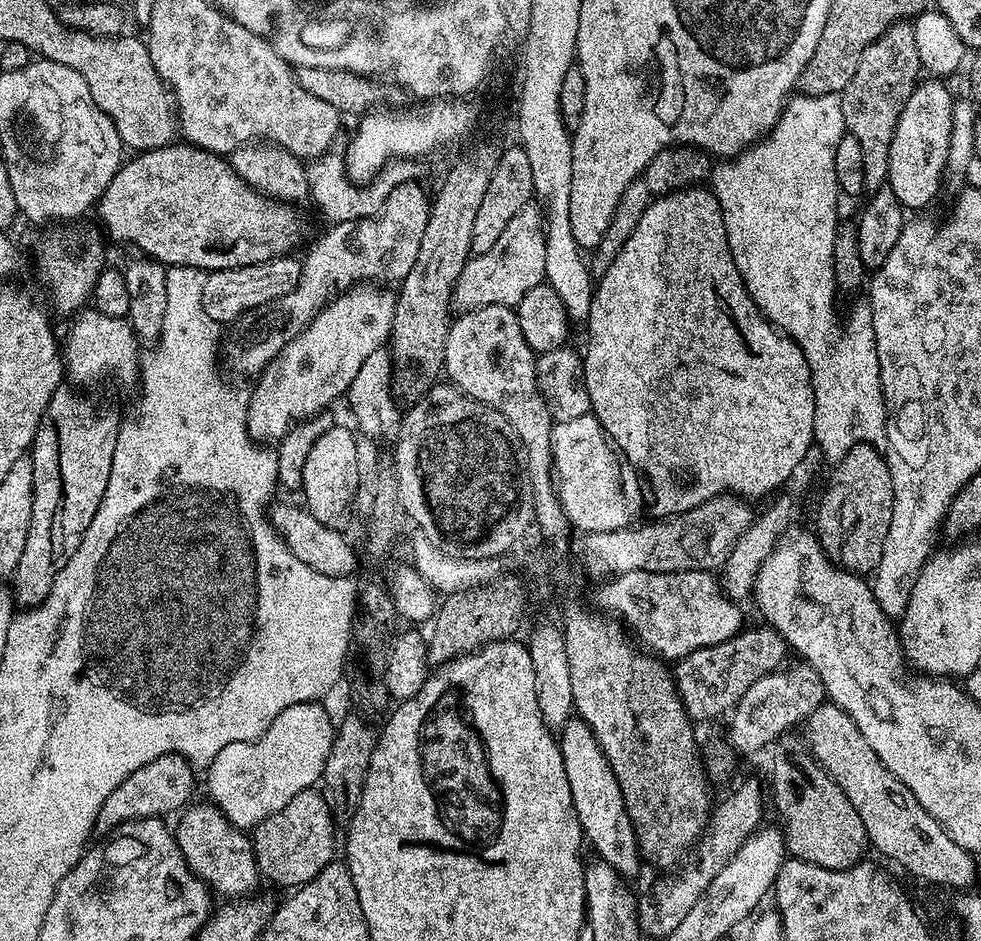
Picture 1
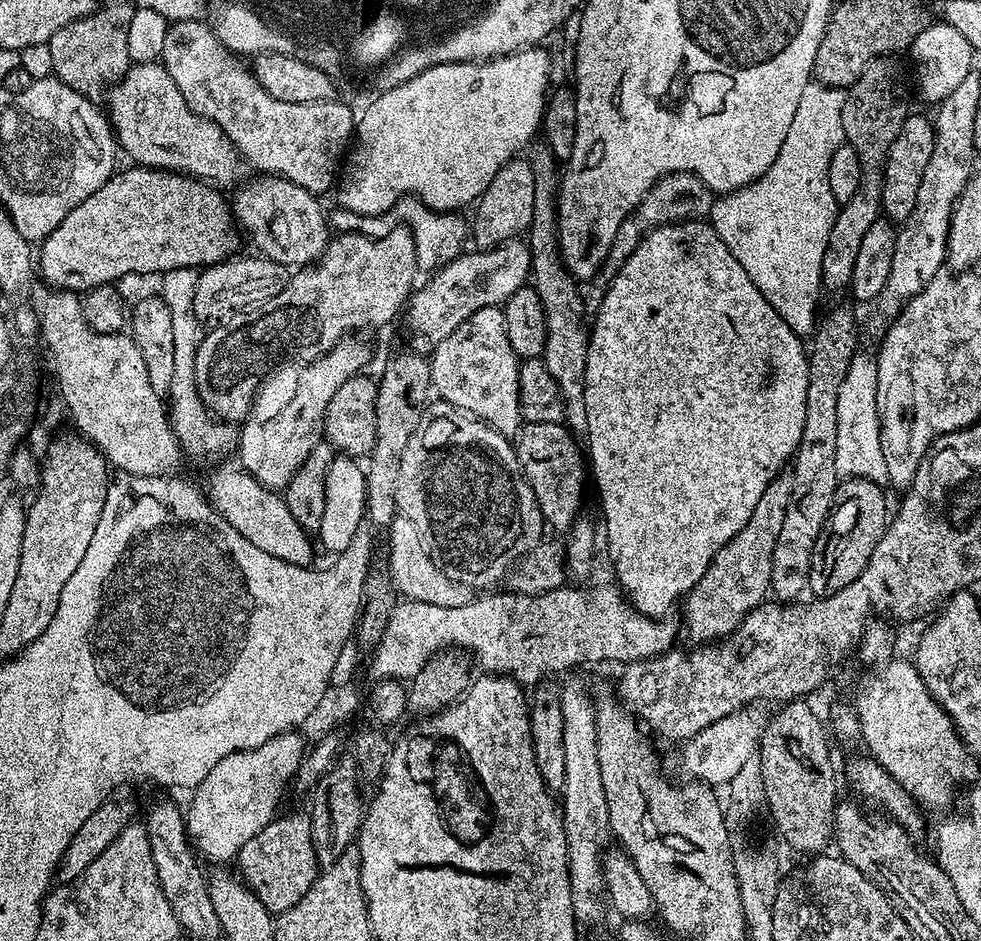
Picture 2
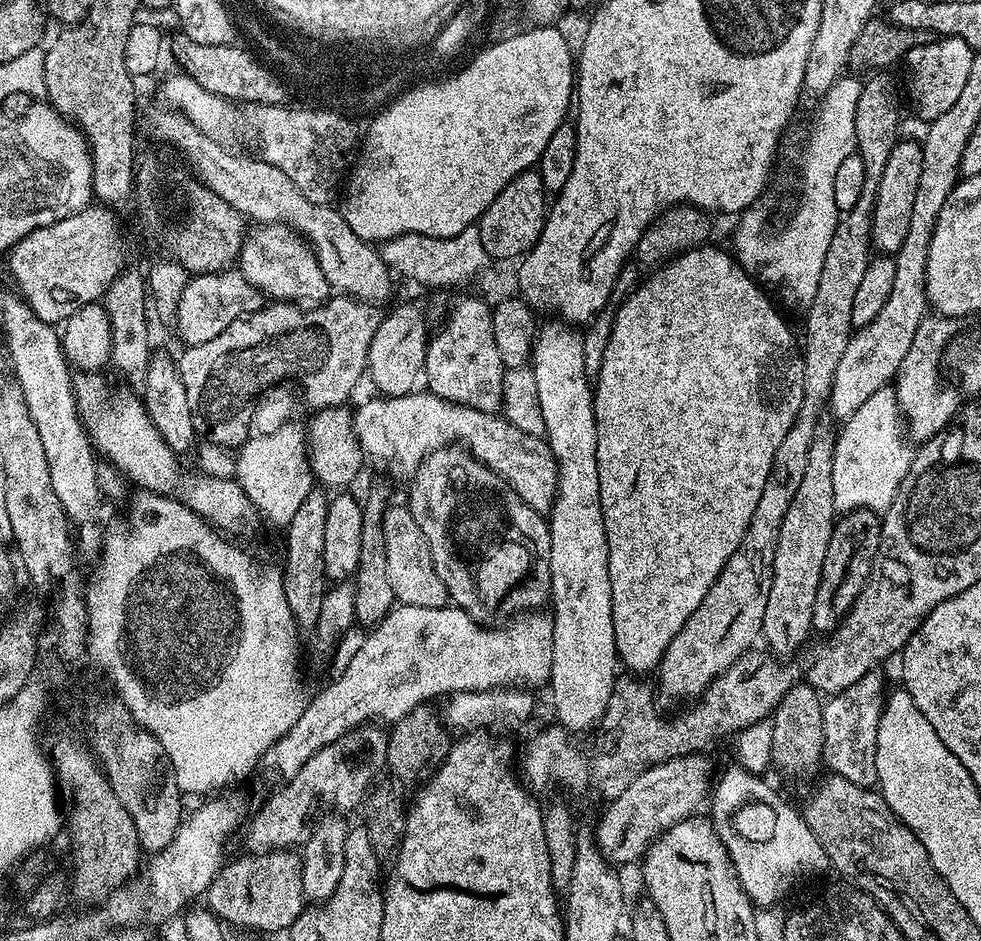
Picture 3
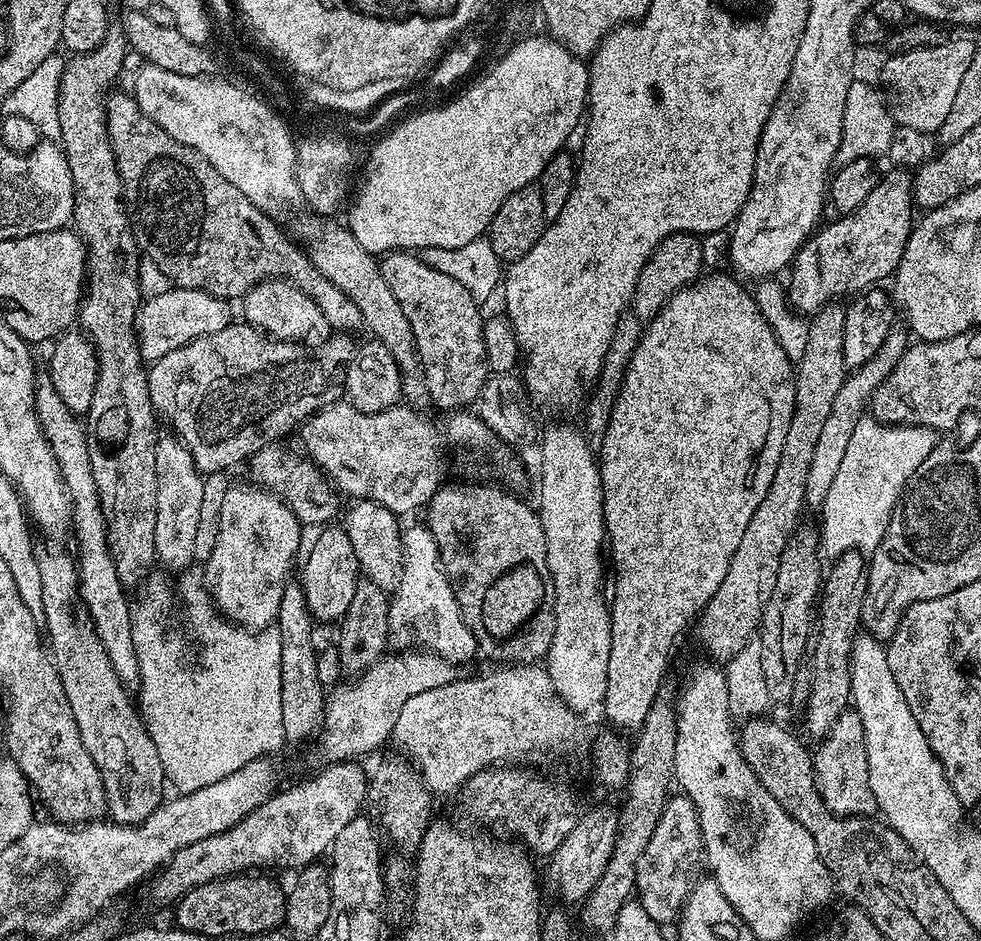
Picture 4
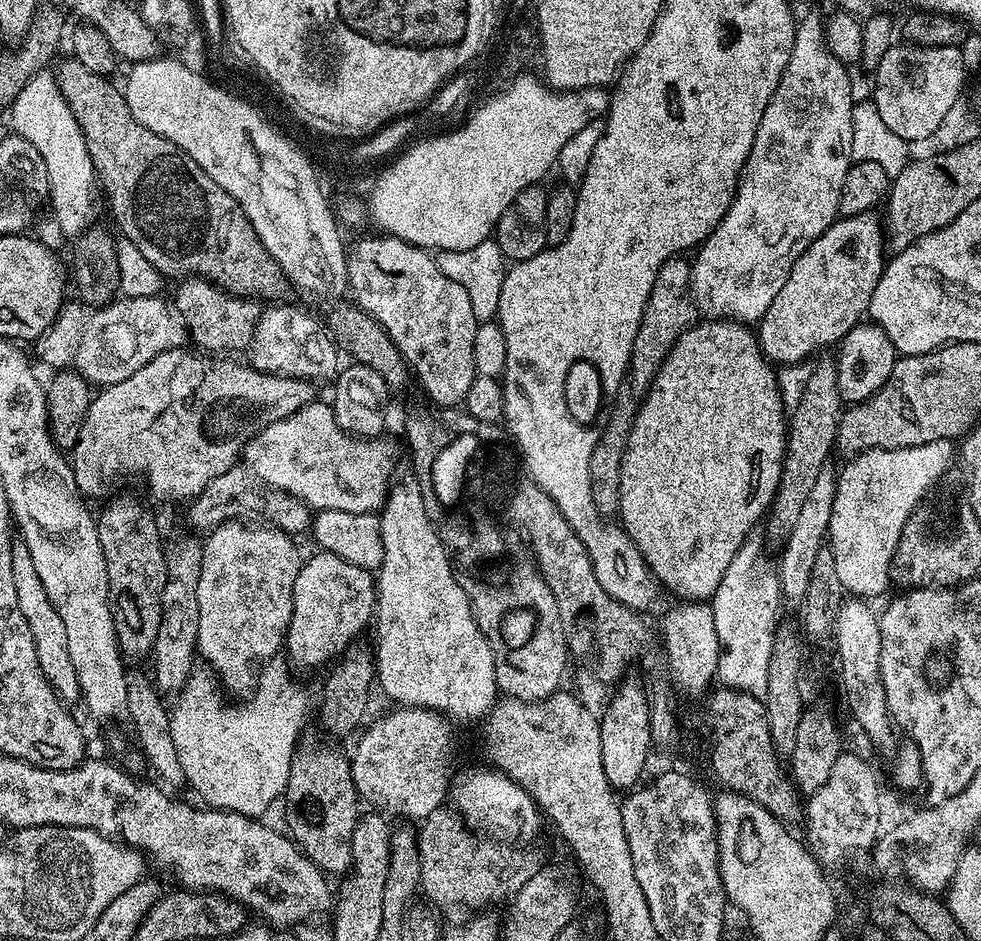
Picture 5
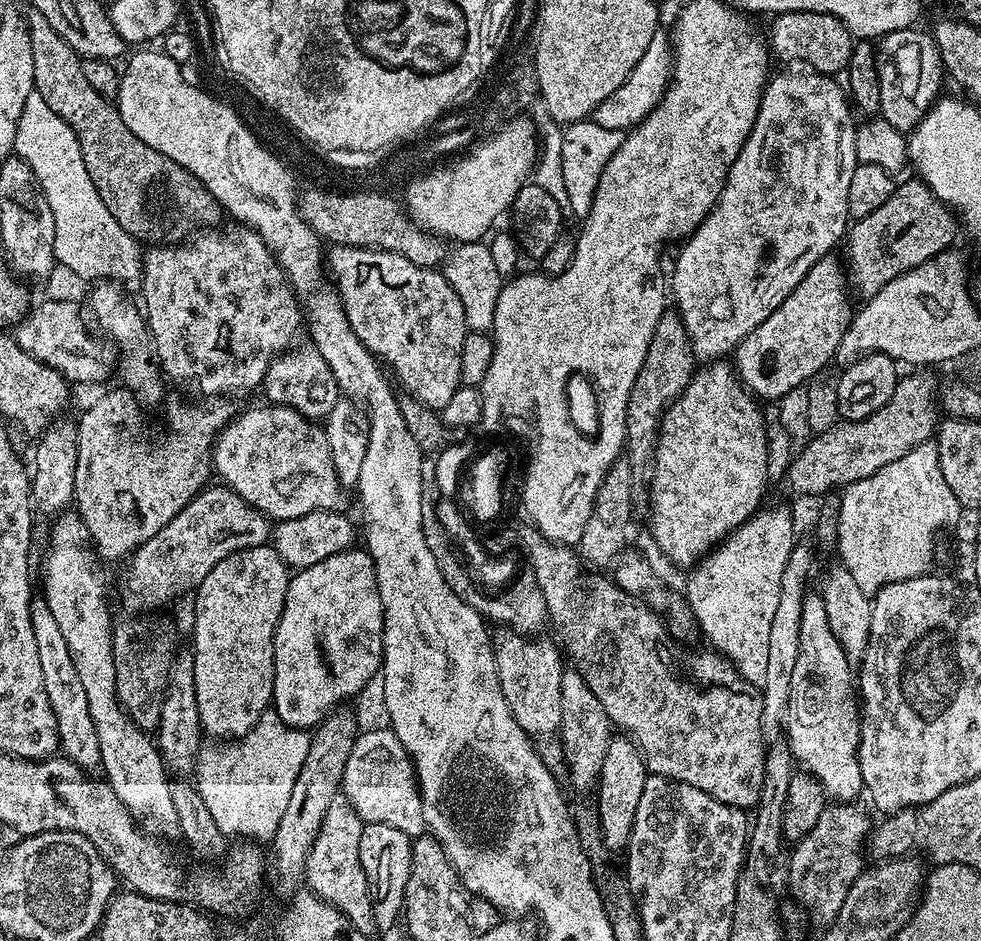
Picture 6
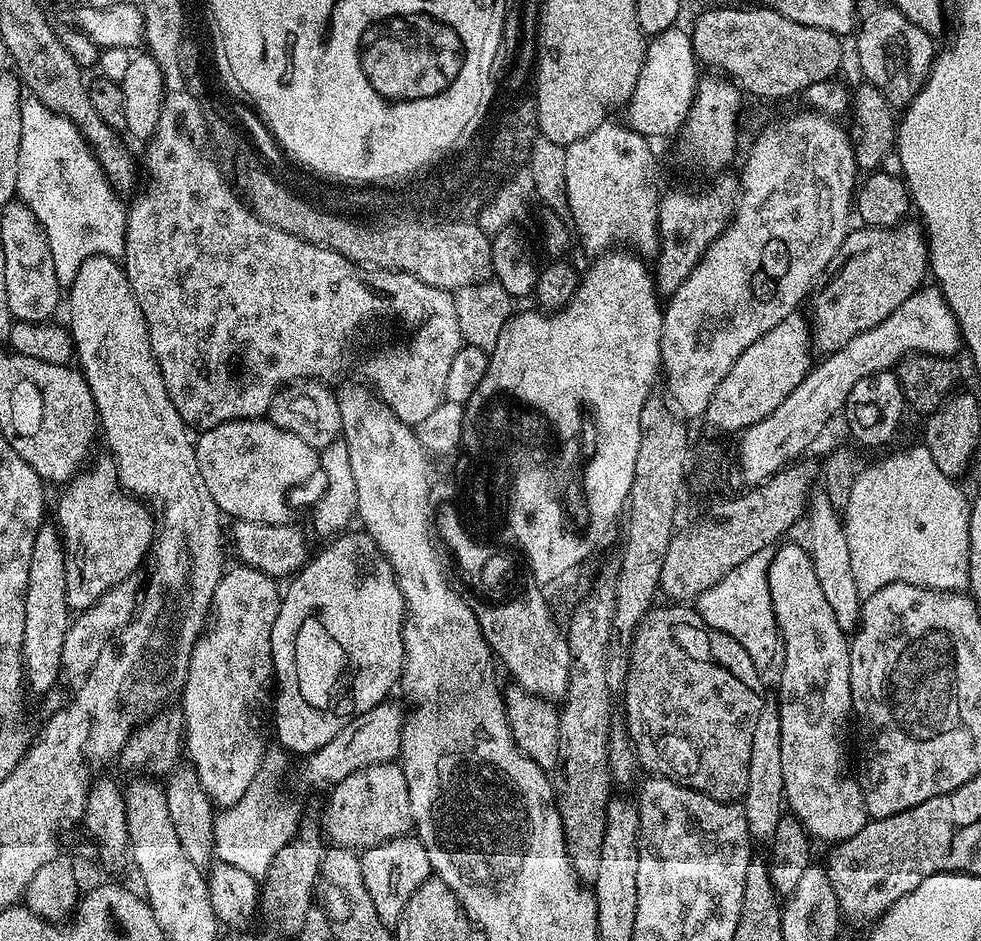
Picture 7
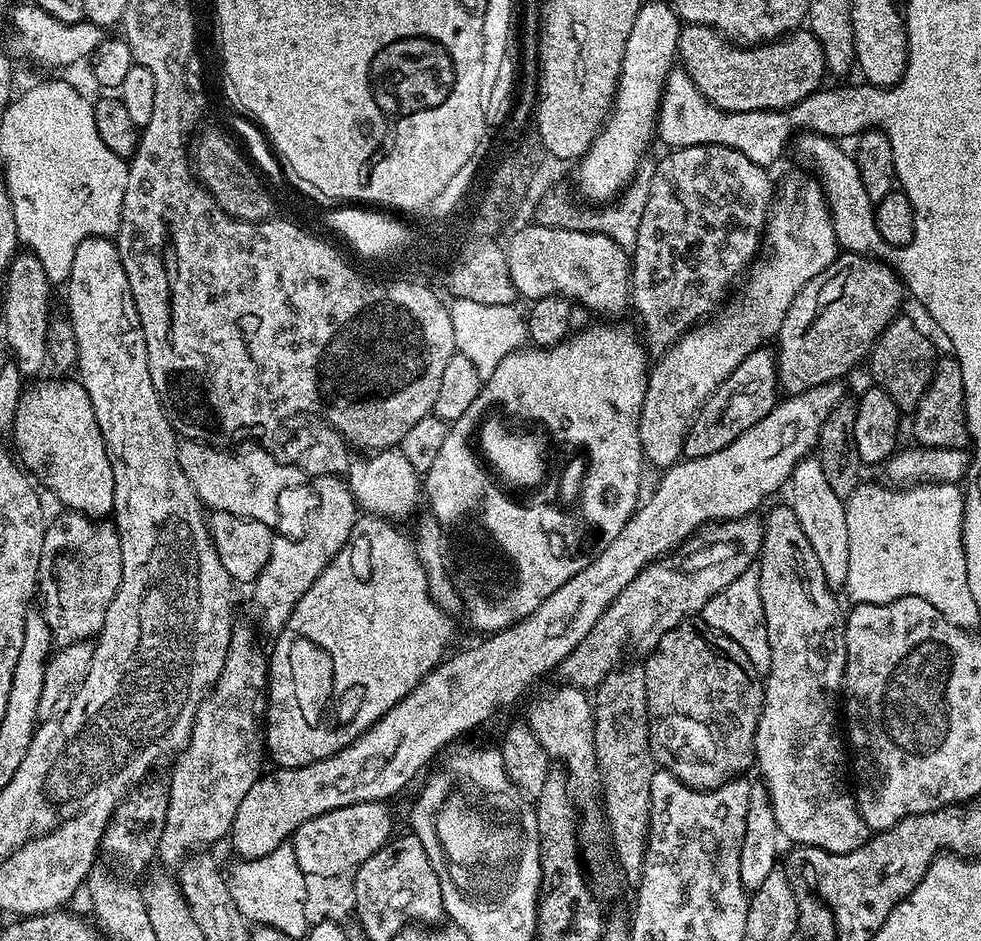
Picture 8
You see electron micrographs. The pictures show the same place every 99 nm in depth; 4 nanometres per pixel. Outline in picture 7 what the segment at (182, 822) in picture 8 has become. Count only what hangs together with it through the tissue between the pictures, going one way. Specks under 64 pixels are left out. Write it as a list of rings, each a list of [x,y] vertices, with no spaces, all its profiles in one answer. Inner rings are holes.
[[[247,566],[229,567],[223,578],[218,582],[218,586],[214,590],[214,598],[212,599],[212,611],[203,636],[194,646],[192,657],[190,658],[190,670],[188,671],[188,681],[182,693],[182,705],[184,708],[184,731],[183,731],[183,751],[186,753],[187,763],[196,771],[200,789],[208,795],[213,805],[219,806],[221,809],[228,808],[232,804],[236,804],[246,794],[246,790],[250,790],[250,786],[254,782],[254,778],[260,772],[260,765],[264,762],[264,753],[266,745],[264,745],[264,711],[270,708],[270,693],[274,688],[274,673],[272,671],[272,631],[274,630],[274,618],[278,618],[278,610],[282,599],[281,589],[276,589],[277,581],[271,576],[262,574],[262,570],[254,570]]]

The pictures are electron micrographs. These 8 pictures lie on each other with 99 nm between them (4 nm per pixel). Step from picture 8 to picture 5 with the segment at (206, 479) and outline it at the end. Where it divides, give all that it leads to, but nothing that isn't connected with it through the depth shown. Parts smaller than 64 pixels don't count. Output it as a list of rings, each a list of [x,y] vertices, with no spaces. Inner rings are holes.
[[[311,402],[296,413],[281,421],[268,425],[252,437],[245,445],[242,460],[249,472],[261,484],[276,488],[279,492],[289,492],[313,510],[346,510],[350,514],[379,513],[388,501],[388,489],[393,483],[392,463],[396,460],[396,448],[385,438],[361,438],[350,436],[338,426],[332,413],[331,403]]]

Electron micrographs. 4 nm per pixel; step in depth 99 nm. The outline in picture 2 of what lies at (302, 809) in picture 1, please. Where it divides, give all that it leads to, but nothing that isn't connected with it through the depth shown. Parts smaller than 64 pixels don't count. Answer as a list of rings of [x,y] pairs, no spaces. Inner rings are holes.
[[[300,812],[289,816],[277,815],[246,846],[242,846],[238,857],[239,875],[248,889],[254,893],[273,914],[289,912],[310,890],[318,875],[312,817]]]

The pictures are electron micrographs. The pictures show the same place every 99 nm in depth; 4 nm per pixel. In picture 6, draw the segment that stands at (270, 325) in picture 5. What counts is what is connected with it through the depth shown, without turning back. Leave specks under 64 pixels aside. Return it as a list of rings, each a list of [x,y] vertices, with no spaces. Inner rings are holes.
[[[304,342],[301,348],[296,346],[281,352],[273,360],[264,379],[262,392],[269,396],[272,404],[298,410],[298,414],[313,422],[327,421],[330,410],[334,410],[334,406],[342,399],[334,374],[330,366],[326,366],[326,358],[322,358],[322,354],[318,354],[318,350],[308,342]]]

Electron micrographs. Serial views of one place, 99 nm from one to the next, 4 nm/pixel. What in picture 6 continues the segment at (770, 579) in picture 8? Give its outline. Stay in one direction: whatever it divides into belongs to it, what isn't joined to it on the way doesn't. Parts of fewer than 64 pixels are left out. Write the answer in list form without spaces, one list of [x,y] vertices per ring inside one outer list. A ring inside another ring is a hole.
[[[805,595],[804,606],[802,608],[802,630],[800,631],[800,649],[798,650],[798,662],[794,666],[794,678],[790,678],[790,698],[788,699],[788,714],[786,717],[786,743],[788,749],[792,751],[792,759],[797,765],[800,764],[807,775],[812,776],[824,787],[825,797],[832,796],[836,802],[855,801],[856,795],[861,795],[864,780],[860,777],[860,753],[862,751],[862,712],[858,707],[858,688],[854,683],[854,668],[848,659],[848,655],[842,650],[838,638],[834,638],[834,630],[830,630],[830,618],[826,618],[826,606],[823,595]]]

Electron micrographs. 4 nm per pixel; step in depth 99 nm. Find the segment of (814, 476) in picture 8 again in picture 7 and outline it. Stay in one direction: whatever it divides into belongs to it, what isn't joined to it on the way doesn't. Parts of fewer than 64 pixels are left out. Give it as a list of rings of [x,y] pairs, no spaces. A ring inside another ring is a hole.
[[[820,490],[808,501],[806,524],[807,520],[806,547],[814,562],[814,574],[818,574],[818,586],[822,586],[822,594],[826,602],[830,602],[830,610],[834,610],[838,626],[842,626],[845,634],[855,633],[860,623],[862,597],[858,590],[858,582],[854,582],[854,570],[850,567],[850,542],[846,542],[841,511],[836,510],[830,504],[827,494]]]

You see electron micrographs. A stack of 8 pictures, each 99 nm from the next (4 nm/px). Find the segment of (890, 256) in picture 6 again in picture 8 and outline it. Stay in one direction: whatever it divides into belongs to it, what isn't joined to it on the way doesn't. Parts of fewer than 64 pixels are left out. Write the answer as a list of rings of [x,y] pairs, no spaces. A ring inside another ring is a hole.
[[[841,251],[823,276],[819,277],[818,284],[821,284],[821,288],[818,302],[822,306],[802,336],[792,336],[791,319],[782,322],[778,333],[778,384],[783,391],[785,388],[788,396],[797,396],[823,384],[843,381],[843,376],[855,364],[865,363],[876,339],[901,311],[900,303],[904,296],[906,300],[906,289],[897,269],[895,272],[890,265],[883,264],[884,262],[875,256],[859,256],[856,252]]]

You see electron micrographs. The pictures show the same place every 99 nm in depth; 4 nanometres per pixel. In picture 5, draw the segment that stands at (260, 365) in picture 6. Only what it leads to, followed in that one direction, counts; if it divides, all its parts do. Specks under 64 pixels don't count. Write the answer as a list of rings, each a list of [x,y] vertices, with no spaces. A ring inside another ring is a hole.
[[[184,278],[177,284],[180,285],[176,288],[174,307],[197,349],[208,354],[232,354],[228,352],[240,352],[243,348],[245,351],[251,345],[252,334],[262,311],[255,299],[234,296],[217,284],[199,278]]]

